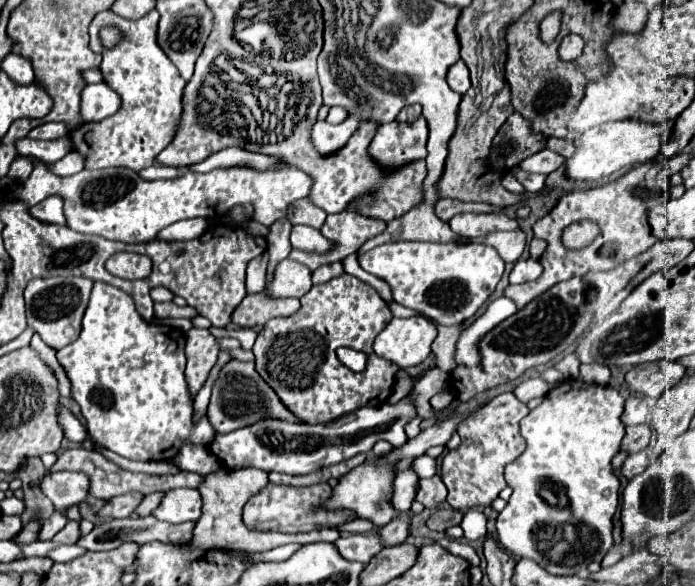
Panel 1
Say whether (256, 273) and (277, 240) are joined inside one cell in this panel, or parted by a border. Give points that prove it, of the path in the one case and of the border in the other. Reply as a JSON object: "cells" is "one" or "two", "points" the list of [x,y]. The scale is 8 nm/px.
{"cells":"two","points":[[265,288],[265,278],[269,261],[269,255],[266,251]]}

